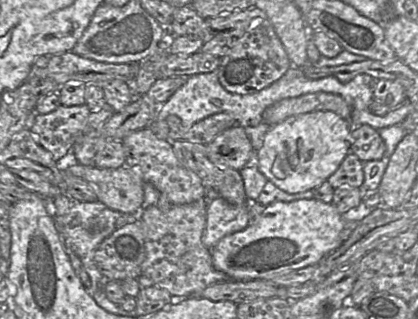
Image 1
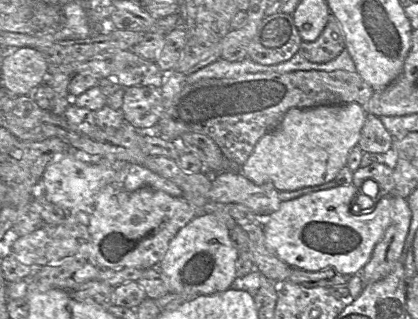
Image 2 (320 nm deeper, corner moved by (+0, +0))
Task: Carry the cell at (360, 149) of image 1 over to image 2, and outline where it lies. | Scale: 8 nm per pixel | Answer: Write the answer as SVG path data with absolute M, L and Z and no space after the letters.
M367 113L357 145L363 152L392 155L393 137L379 117Z

